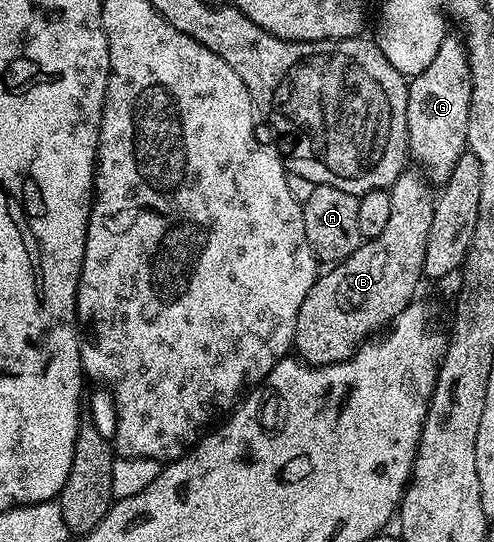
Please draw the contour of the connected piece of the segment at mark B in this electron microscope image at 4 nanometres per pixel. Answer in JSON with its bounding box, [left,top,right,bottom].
[294,170,436,366]

